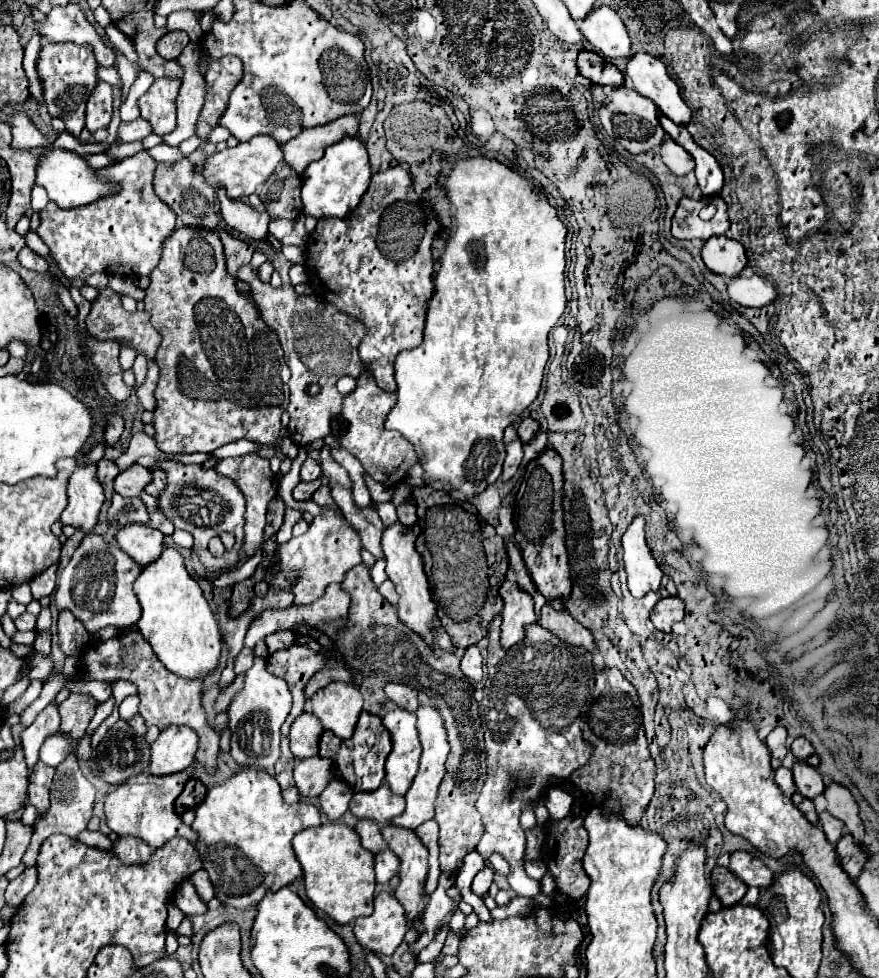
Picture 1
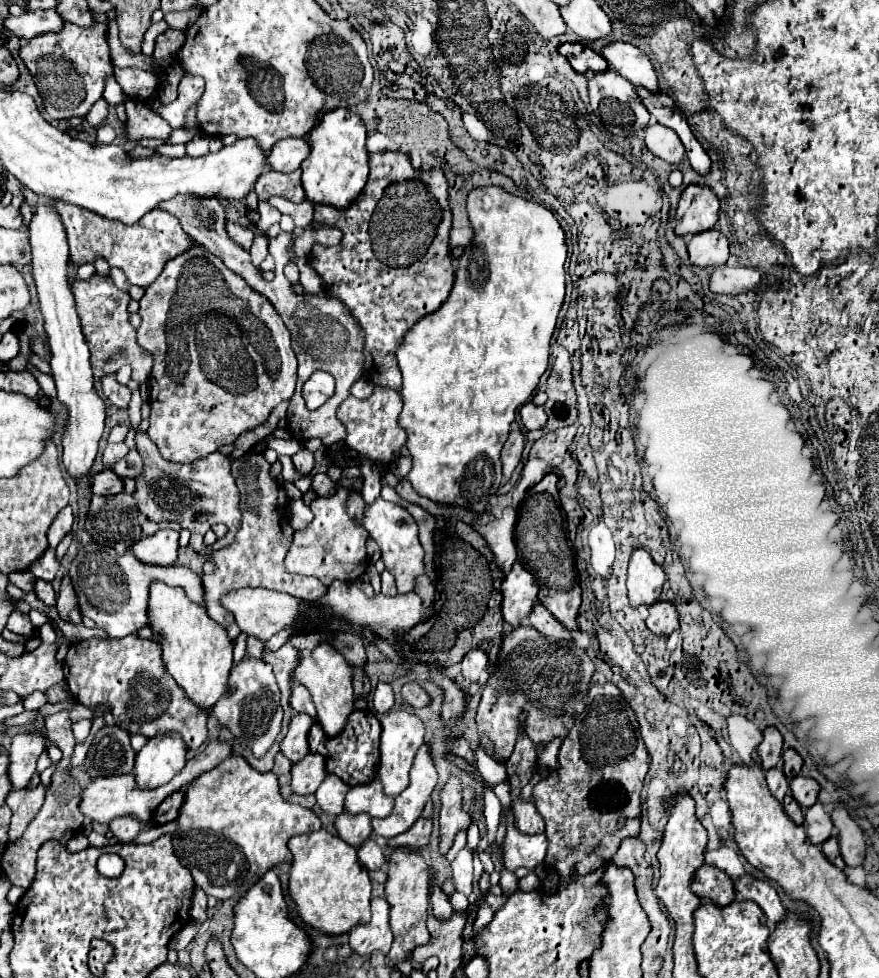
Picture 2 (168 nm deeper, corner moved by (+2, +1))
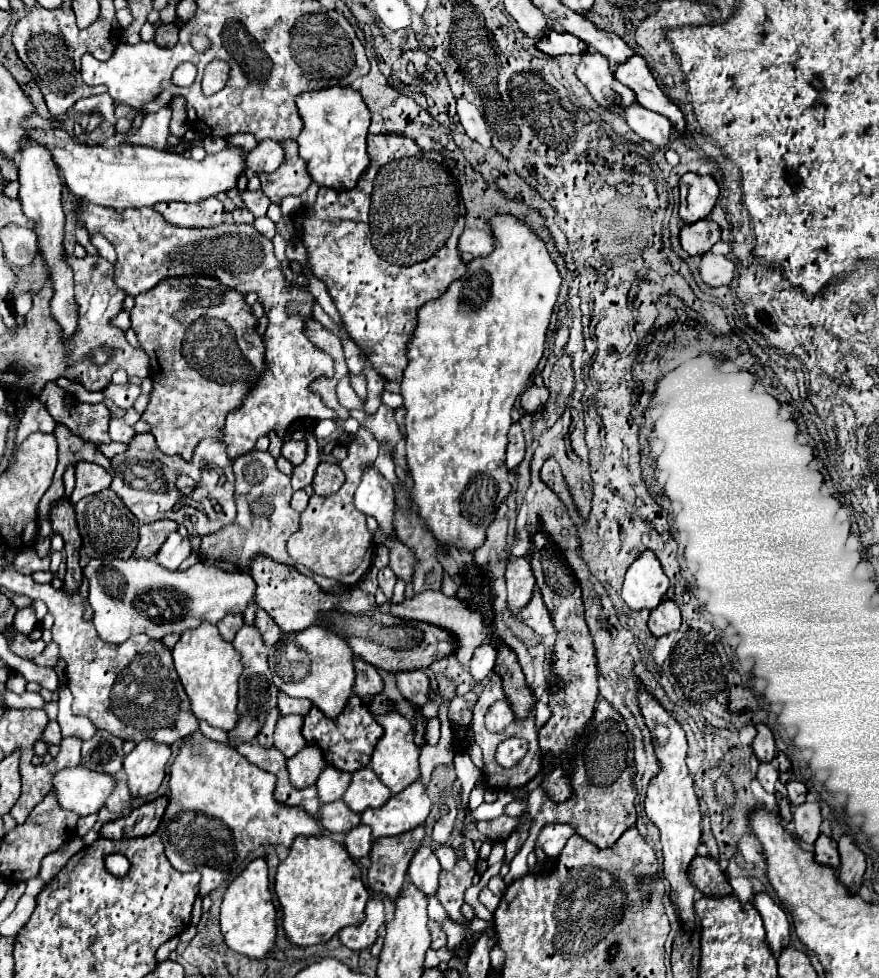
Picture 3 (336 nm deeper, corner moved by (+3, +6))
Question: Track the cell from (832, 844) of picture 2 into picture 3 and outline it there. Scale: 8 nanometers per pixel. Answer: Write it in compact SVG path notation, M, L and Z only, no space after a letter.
M821 834L815 842L815 860L823 866L831 866L831 868L839 868L839 852L837 852L837 844L831 836Z

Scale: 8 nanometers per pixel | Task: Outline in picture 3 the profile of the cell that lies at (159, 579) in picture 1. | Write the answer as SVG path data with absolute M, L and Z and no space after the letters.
M201 622L197 630L187 630L177 646L173 648L173 660L177 674L181 678L181 684L191 700L191 710L199 720L205 720L209 726L221 728L221 730L233 730L237 726L237 682L243 672L241 654L233 648L231 642L225 642L219 636L219 630L215 626L209 626L207 622Z

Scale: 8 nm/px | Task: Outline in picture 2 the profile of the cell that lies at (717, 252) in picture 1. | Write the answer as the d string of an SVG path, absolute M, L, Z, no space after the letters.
M710 229L706 233L698 233L692 237L688 245L690 263L698 267L720 267L730 257L728 239L718 231Z

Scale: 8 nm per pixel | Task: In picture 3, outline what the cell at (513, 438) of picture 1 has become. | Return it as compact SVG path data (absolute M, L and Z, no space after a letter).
M515 422L511 428L509 428L509 446L507 446L507 468L515 468L521 464L525 456L525 440L523 440L523 430L521 426Z

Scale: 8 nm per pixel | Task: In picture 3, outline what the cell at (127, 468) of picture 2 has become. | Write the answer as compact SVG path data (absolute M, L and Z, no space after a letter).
M49 382L49 386L45 386L45 392L41 392L39 400L45 404L57 424L67 426L83 440L95 442L107 458L113 458L113 454L121 454L125 450L125 444L113 442L105 436L105 422L111 420L111 412L105 404L79 402L77 406L67 406L65 390L61 390L55 382Z

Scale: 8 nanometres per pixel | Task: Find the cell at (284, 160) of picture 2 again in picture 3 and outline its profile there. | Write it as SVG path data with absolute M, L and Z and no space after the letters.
M261 140L245 158L247 168L253 170L255 174L261 174L261 172L269 174L277 170L281 162L283 162L283 150L281 150L281 144L275 140Z

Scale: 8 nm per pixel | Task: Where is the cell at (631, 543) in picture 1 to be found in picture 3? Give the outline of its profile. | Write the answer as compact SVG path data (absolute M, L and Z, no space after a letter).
M645 550L627 570L623 582L623 600L631 610L653 610L657 608L671 582L665 576L657 556Z

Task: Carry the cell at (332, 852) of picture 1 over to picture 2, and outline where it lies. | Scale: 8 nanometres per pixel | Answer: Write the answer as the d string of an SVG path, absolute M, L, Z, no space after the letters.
M320 829L292 837L288 841L288 849L294 855L290 869L290 895L306 923L324 933L340 935L350 931L354 925L370 921L372 883L352 845L338 835Z

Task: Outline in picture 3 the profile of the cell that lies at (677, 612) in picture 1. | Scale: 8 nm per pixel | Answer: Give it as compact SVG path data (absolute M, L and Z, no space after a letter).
M663 600L661 606L657 606L657 610L651 610L647 626L655 638L665 636L673 630L679 630L679 626L681 626L679 606L671 600Z

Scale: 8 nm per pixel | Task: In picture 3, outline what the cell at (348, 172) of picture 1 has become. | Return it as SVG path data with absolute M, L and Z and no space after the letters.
M351 86L309 90L297 96L297 108L303 120L303 130L297 136L299 156L307 162L311 178L319 186L333 186L337 190L353 188L357 178L369 166L365 138L371 114L361 94Z

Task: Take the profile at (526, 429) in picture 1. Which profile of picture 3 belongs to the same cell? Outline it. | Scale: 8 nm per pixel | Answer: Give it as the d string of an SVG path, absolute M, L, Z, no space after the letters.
M529 386L521 396L521 406L527 412L537 412L545 406L547 396L549 396L549 392L547 392L545 386Z

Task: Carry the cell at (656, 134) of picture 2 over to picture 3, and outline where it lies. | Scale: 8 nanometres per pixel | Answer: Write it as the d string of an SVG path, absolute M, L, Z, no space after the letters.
M631 104L625 108L625 120L631 126L633 132L637 132L641 138L651 142L657 148L669 146L669 134L671 134L671 122L669 118L651 112L643 108L641 104Z

